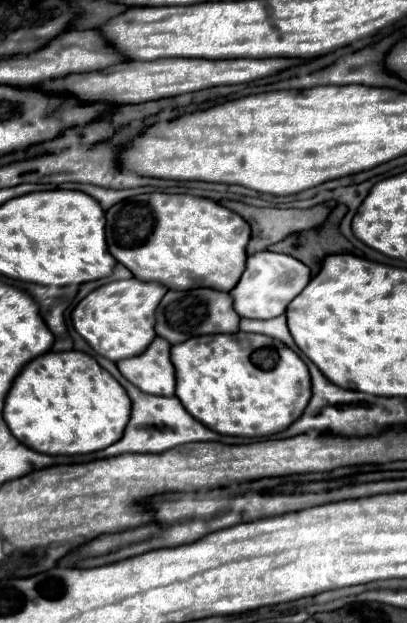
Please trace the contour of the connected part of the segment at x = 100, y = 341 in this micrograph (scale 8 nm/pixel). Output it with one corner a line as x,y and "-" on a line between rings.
136,278
108,282
78,302
72,310
72,324
100,356
112,362
138,356
156,338
154,310
166,292
168,288
158,282
142,282

